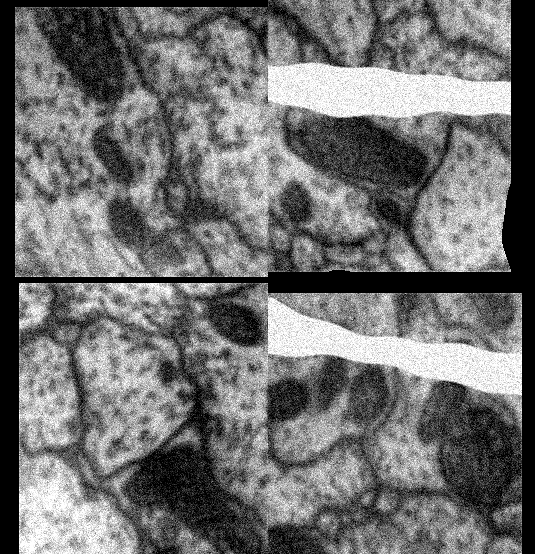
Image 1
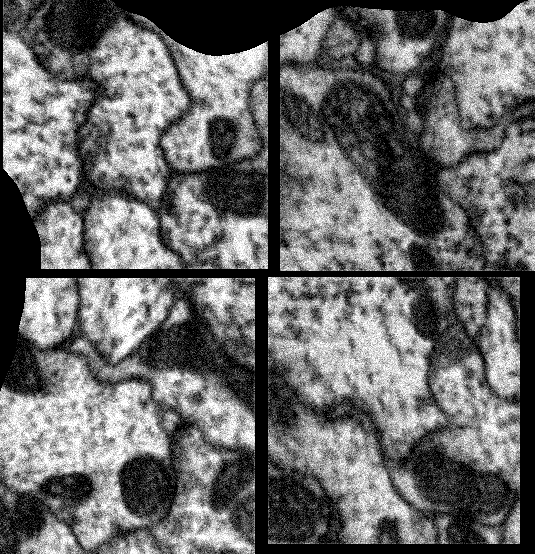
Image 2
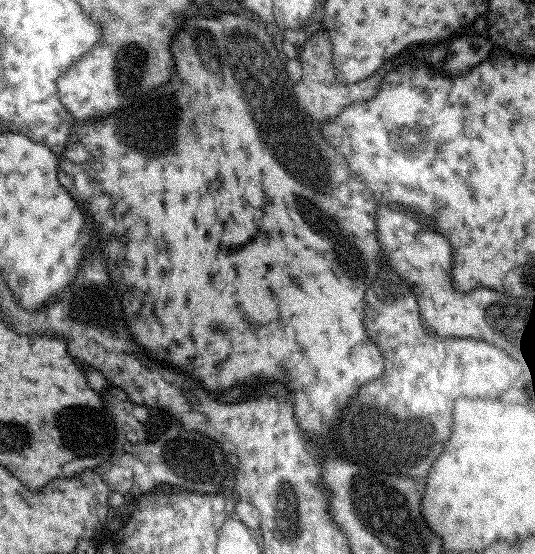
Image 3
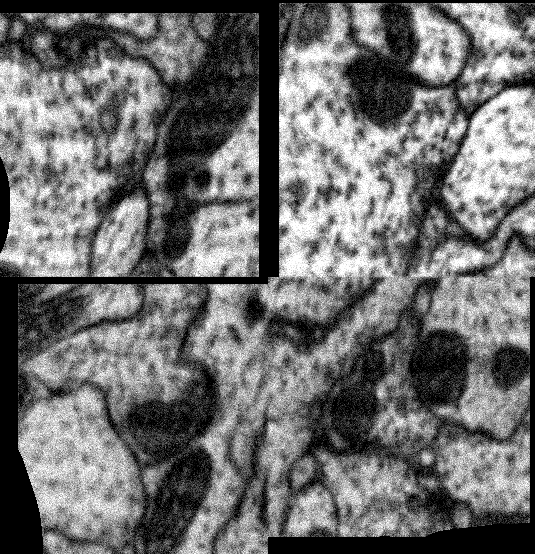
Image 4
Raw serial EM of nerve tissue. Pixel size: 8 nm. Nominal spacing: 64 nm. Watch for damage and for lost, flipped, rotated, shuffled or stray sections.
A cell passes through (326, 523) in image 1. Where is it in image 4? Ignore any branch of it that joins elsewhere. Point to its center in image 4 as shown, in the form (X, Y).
(462, 518)

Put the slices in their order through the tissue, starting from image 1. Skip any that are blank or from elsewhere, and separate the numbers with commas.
1, 2, 3, 4

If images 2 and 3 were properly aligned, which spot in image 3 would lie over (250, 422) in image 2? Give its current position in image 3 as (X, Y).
(163, 389)

